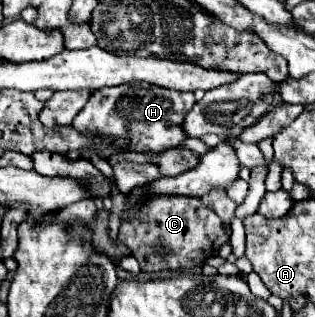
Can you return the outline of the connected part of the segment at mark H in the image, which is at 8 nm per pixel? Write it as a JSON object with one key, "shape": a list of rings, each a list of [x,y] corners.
{"shape":[[[148,83],[106,87],[90,95],[90,103],[86,103],[86,107],[82,107],[82,111],[74,117],[72,127],[80,131],[82,135],[94,133],[108,139],[126,139],[130,141],[126,145],[126,149],[130,151],[160,153],[180,145],[180,141],[184,139],[180,125],[194,103],[196,103],[194,93],[178,93],[178,91],[154,87]]]}

